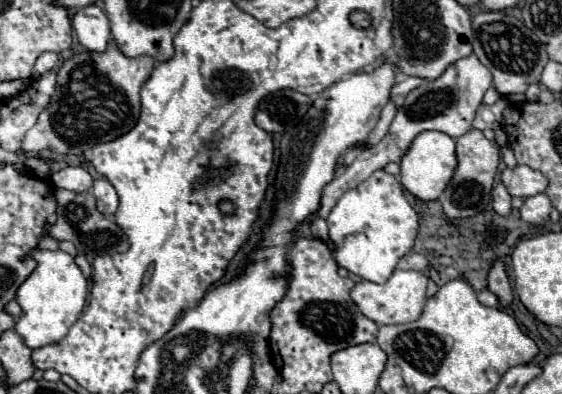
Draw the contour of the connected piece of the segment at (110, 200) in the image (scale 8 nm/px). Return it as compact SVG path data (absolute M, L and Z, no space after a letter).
M99 178L95 180L93 184L93 194L97 198L97 208L105 214L105 216L111 216L117 206L119 206L119 196L113 188L113 184L107 180L107 178Z

